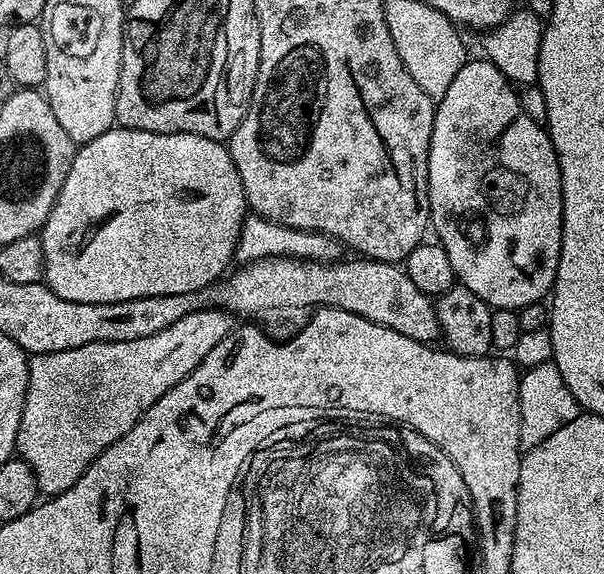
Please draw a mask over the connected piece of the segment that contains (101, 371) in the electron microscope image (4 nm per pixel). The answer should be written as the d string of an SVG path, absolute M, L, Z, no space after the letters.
M199 309L184 315L178 323L170 323L170 327L158 331L158 335L146 335L146 339L95 341L70 351L35 354L28 363L28 390L24 396L16 448L36 476L37 490L44 495L55 495L74 487L92 460L103 449L122 439L143 413L166 395L166 391L189 377L233 328L233 314L225 313L223 309Z

